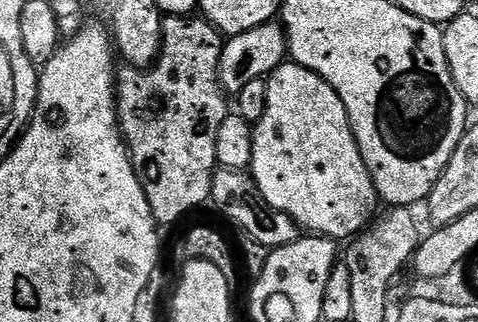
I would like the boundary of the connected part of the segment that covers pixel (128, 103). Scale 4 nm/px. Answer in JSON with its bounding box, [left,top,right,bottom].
[116,16,228,225]

